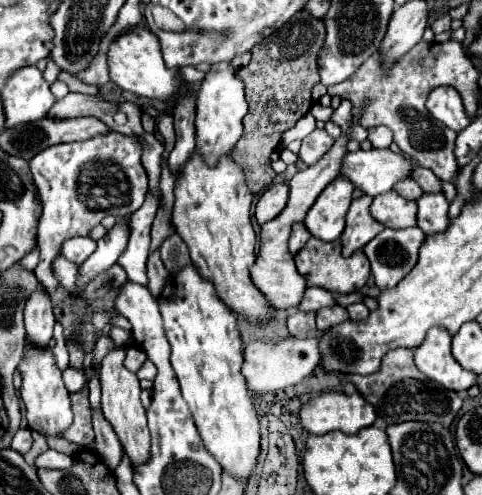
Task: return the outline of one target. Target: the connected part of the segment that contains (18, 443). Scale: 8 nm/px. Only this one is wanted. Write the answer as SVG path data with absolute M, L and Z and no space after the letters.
M19 428L17 434L11 440L11 448L17 450L17 452L21 452L21 454L25 454L25 452L29 452L31 442L33 442L31 440L31 430L29 428Z

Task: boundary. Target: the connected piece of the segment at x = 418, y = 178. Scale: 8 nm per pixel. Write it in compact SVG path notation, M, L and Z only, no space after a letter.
M415 166L409 172L409 178L413 178L423 188L423 192L441 192L441 180L427 168Z

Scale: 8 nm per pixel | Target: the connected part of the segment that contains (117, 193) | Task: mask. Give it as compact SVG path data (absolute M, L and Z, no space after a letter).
M107 132L99 134L81 142L71 144L55 144L51 148L45 148L35 156L31 162L31 174L35 180L35 186L39 190L39 198L43 202L43 212L39 218L37 228L37 246L41 252L39 266L35 268L37 280L47 288L47 292L55 292L55 276L51 276L51 260L55 258L55 252L61 250L63 240L71 236L87 236L89 230L99 224L105 216L129 216L133 214L147 196L147 174L141 164L141 144L133 136L125 136L119 132Z

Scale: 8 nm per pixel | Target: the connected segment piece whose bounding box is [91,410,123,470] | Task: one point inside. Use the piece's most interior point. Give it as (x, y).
(107, 444)

